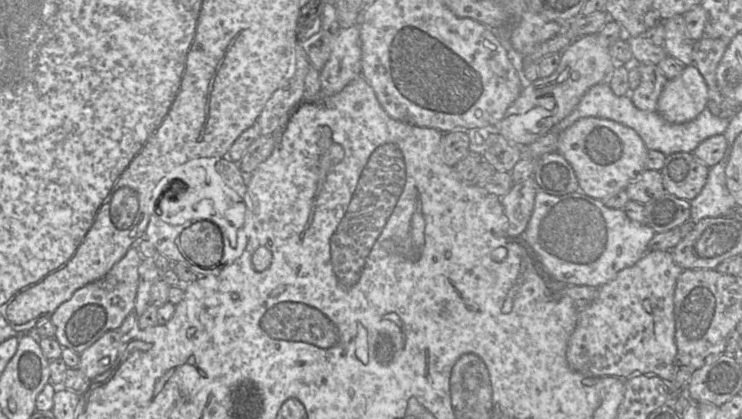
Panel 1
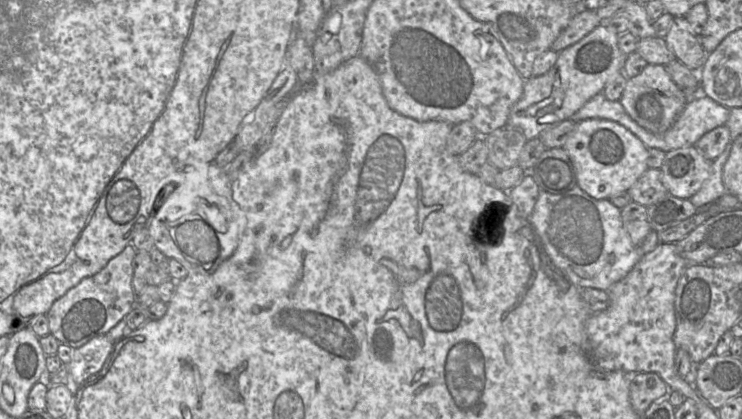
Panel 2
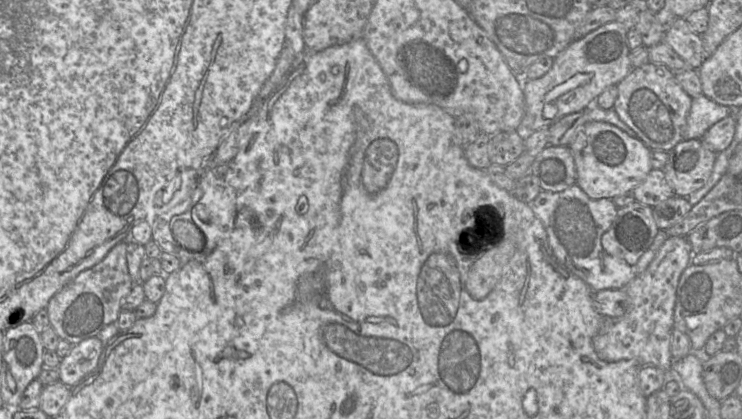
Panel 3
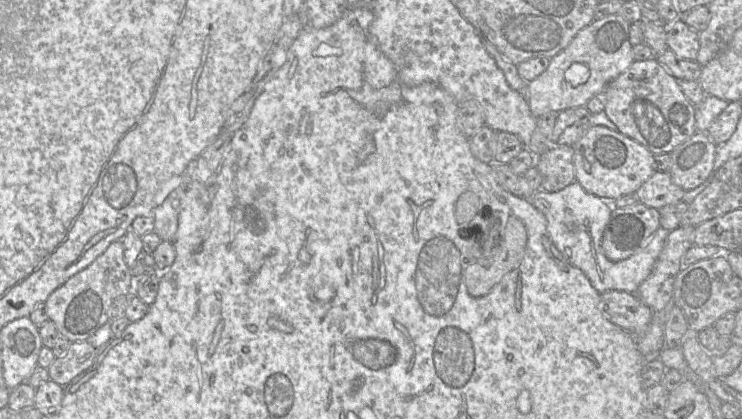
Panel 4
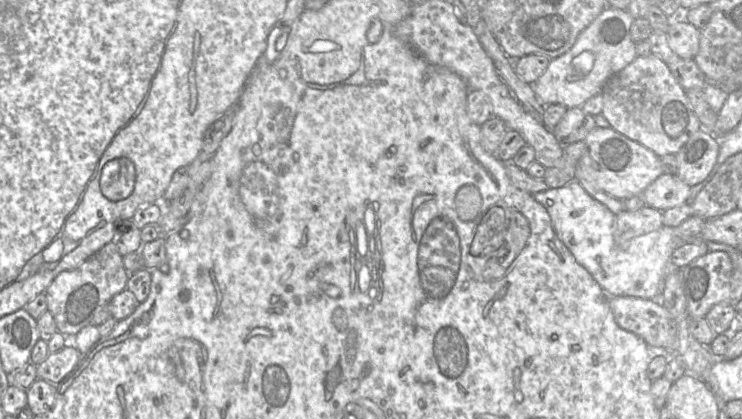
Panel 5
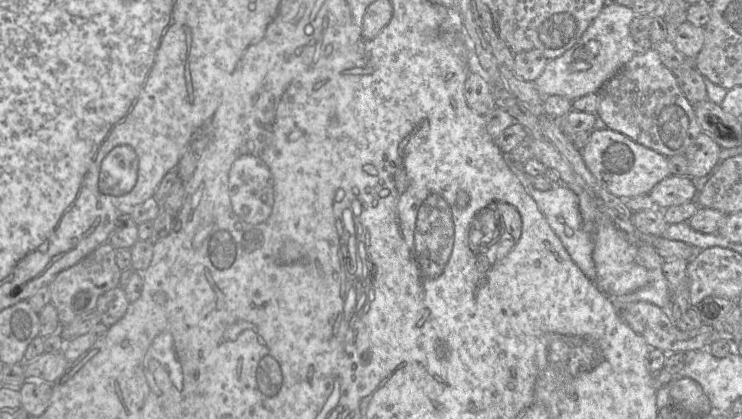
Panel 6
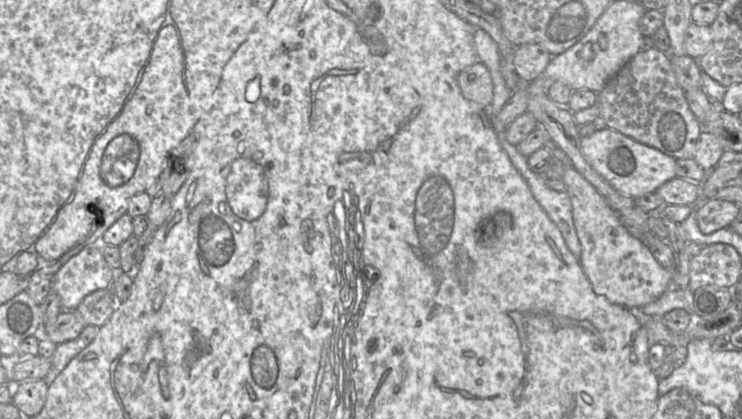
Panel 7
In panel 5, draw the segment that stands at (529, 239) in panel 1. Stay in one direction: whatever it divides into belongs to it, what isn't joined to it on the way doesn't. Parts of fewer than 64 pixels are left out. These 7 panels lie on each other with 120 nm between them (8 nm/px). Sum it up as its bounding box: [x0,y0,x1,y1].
[532,180,684,299]

